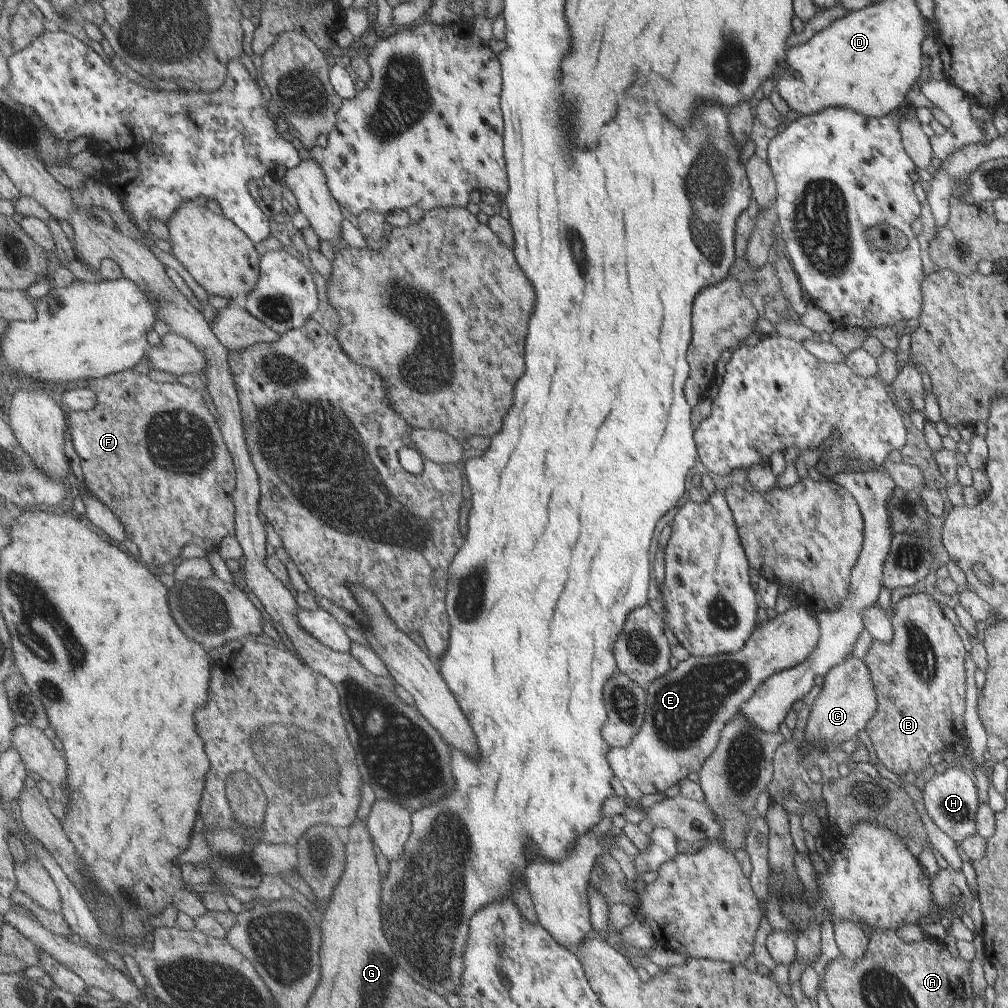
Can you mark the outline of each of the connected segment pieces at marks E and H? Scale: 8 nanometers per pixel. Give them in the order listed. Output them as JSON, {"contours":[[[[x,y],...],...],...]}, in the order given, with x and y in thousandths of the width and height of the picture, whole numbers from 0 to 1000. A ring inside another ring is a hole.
{"contours":[[[[796,599],[790,602],[784,602],[776,609],[771,609],[766,615],[755,618],[752,625],[749,625],[748,630],[740,637],[736,645],[732,648],[715,649],[703,652],[688,652],[684,651],[682,655],[678,657],[673,657],[670,663],[666,664],[665,669],[658,669],[658,672],[650,673],[645,680],[642,680],[641,688],[641,711],[640,715],[637,717],[636,722],[634,722],[633,728],[630,728],[629,732],[626,732],[626,736],[622,740],[615,742],[606,742],[606,748],[602,748],[602,756],[606,756],[606,765],[609,766],[610,772],[616,777],[621,785],[621,789],[628,794],[635,794],[638,790],[644,790],[644,788],[652,788],[652,786],[658,786],[662,782],[666,782],[668,778],[674,777],[682,771],[684,766],[691,767],[696,763],[697,756],[704,751],[706,747],[711,743],[712,733],[715,731],[716,724],[720,721],[721,716],[725,715],[725,712],[732,708],[735,701],[751,687],[751,684],[756,680],[757,676],[760,676],[762,672],[768,671],[773,668],[773,665],[785,664],[787,661],[792,661],[803,649],[805,645],[809,644],[812,640],[811,635],[814,632],[813,625],[811,625],[811,617],[797,605],[793,603]]],[[[938,762],[935,767],[927,766],[924,772],[917,776],[914,792],[922,813],[945,836],[951,838],[951,835],[956,835],[960,830],[967,828],[967,812],[969,811],[967,806],[970,806],[971,794],[969,794],[967,780],[957,766],[949,762]]]]}

